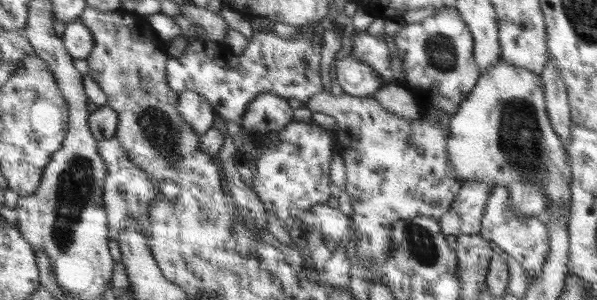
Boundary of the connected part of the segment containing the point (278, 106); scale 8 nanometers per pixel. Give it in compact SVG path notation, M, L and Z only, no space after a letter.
M272 93L259 94L245 106L240 124L252 134L281 130L294 120L288 101Z

